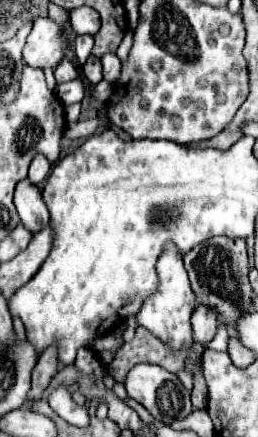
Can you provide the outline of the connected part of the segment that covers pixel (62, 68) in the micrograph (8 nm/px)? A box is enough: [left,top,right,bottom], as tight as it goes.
[54,58,78,84]

